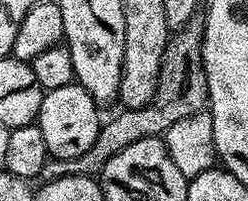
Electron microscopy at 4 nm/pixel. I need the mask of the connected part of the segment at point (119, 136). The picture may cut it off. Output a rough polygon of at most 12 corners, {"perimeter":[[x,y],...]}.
{"perimeter":[[203,23],[172,33],[151,102],[102,123],[93,148],[42,177],[99,176],[207,105]]}

